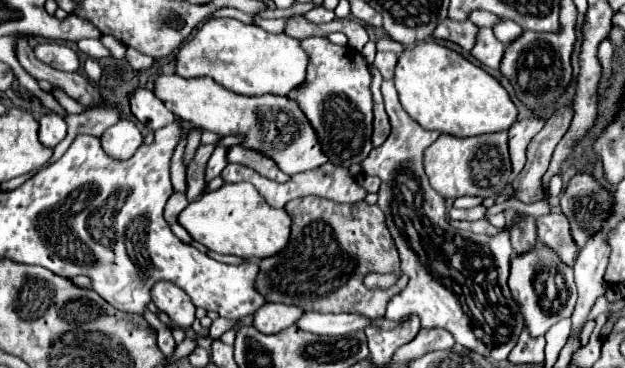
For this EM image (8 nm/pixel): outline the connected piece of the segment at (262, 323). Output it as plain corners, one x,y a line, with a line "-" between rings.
264,303
256,313
252,325
262,333
278,333
290,327
302,315
300,307
282,303

